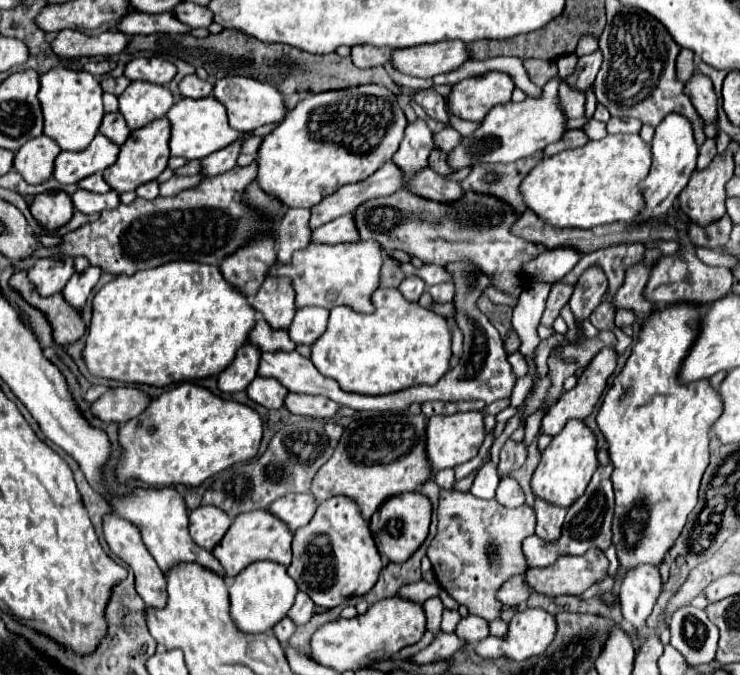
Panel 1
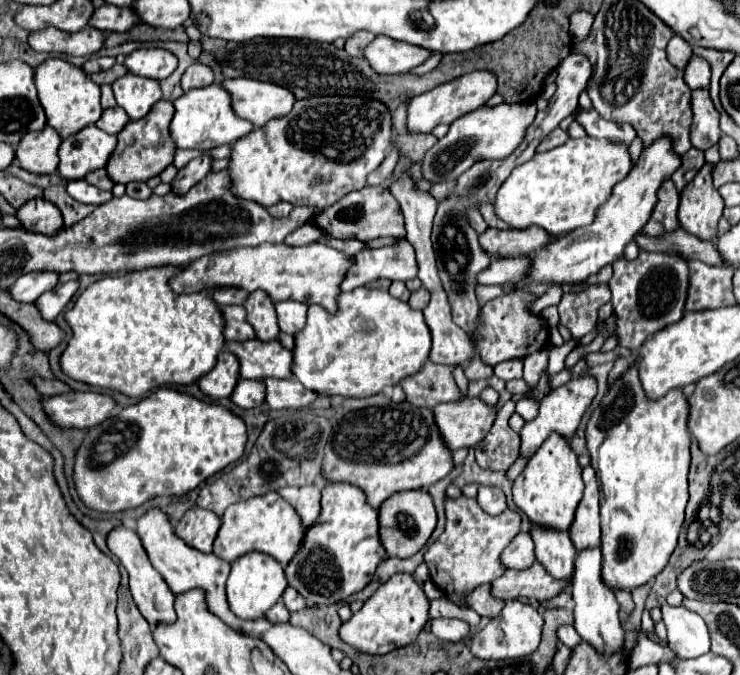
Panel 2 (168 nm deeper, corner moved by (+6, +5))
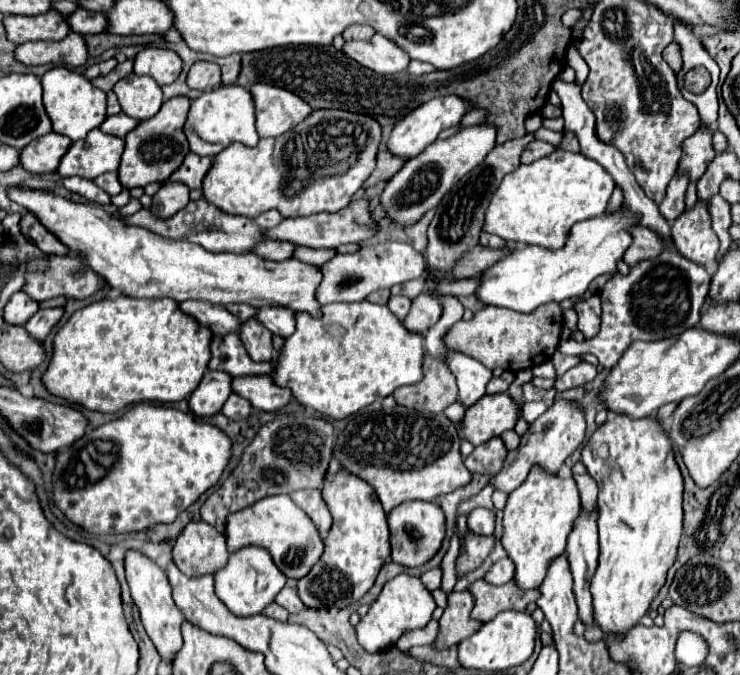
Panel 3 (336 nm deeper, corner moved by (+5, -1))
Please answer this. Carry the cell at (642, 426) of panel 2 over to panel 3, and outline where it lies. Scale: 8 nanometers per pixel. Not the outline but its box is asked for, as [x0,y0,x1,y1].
[581,413,683,637]

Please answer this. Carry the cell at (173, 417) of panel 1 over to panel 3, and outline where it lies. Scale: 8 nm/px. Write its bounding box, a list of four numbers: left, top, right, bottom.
[53,403,231,535]

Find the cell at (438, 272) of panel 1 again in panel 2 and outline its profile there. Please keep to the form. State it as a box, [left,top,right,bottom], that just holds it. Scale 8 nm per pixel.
[340,239,418,291]

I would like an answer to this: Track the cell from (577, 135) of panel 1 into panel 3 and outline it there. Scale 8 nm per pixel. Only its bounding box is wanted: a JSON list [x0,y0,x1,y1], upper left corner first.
[521,141,555,163]

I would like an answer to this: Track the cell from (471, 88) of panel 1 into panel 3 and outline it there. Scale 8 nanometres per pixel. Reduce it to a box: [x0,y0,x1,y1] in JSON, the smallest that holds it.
[387,97,469,157]

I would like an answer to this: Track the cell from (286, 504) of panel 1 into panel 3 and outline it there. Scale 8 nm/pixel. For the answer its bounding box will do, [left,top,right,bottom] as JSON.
[291,489,331,537]

